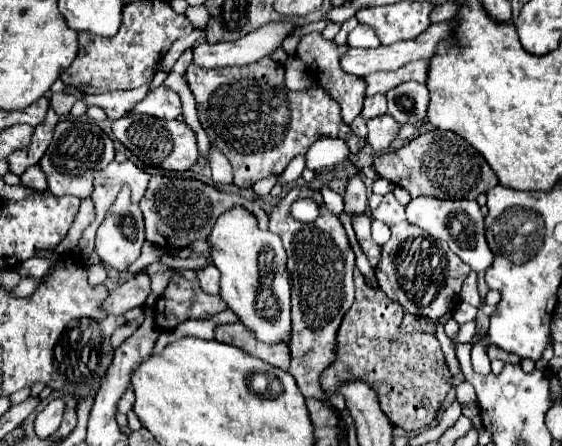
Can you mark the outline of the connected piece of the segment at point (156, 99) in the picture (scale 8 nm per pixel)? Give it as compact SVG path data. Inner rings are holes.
M159 86L155 90L149 90L149 94L137 102L129 114L147 114L163 120L175 120L181 114L181 100L173 90Z

